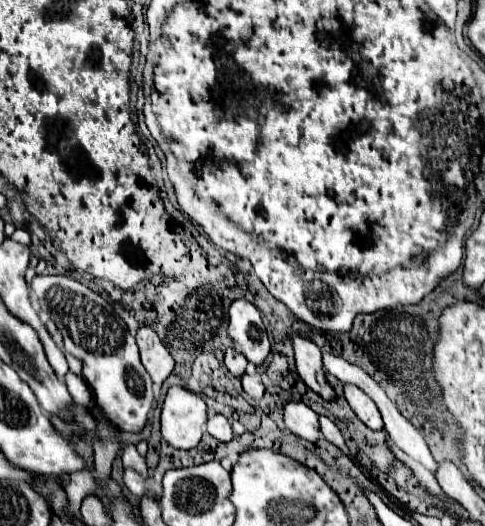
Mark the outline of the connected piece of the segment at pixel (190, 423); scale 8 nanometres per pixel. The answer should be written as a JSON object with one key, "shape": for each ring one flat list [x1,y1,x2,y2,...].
{"shape":[[170,387,162,407,162,439,174,449,194,449,206,427,206,403,184,387]]}

